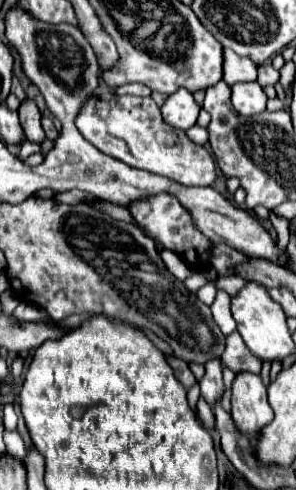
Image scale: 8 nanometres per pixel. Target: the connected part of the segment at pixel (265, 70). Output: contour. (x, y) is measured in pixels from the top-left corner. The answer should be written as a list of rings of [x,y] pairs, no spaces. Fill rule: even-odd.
[[[263,63],[263,65],[259,65],[259,85],[275,85],[277,81],[279,81],[279,71],[277,69],[273,69],[273,65],[269,65],[269,63]]]

